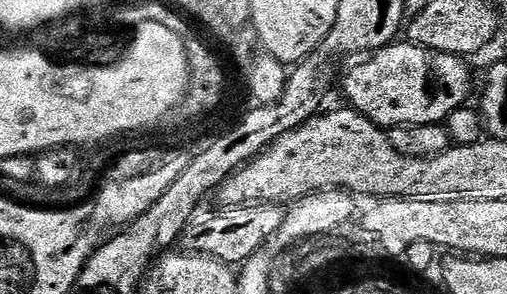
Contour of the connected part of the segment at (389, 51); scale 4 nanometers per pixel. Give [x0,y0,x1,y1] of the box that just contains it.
[341,43,471,131]

